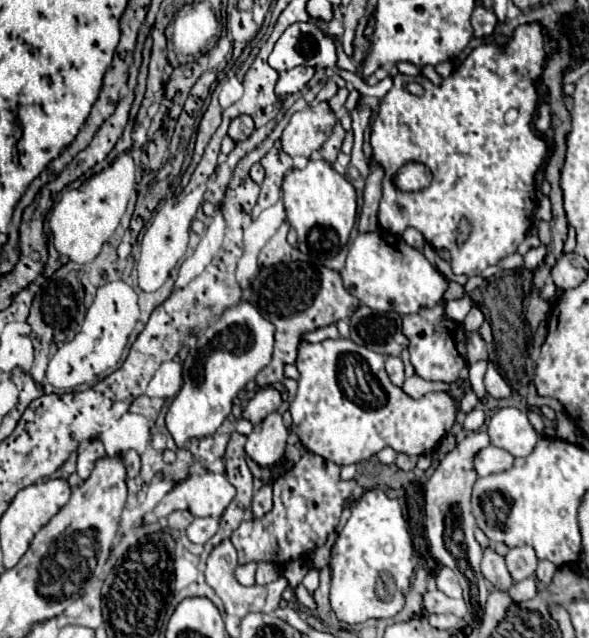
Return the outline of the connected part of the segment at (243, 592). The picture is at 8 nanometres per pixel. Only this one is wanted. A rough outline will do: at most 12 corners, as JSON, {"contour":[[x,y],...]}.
{"contour":[[229,539],[207,557],[207,583],[225,613],[273,613],[287,579],[243,587],[237,551]]}

